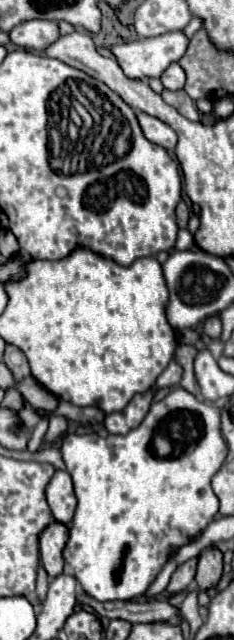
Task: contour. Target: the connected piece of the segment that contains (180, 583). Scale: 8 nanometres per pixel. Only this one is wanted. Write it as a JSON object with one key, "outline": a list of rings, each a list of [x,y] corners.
{"outline":[[[197,558],[187,560],[185,564],[181,564],[175,574],[171,576],[171,582],[167,586],[169,594],[179,594],[183,590],[187,590],[191,586],[191,582],[195,580],[195,568],[197,568]]]}

